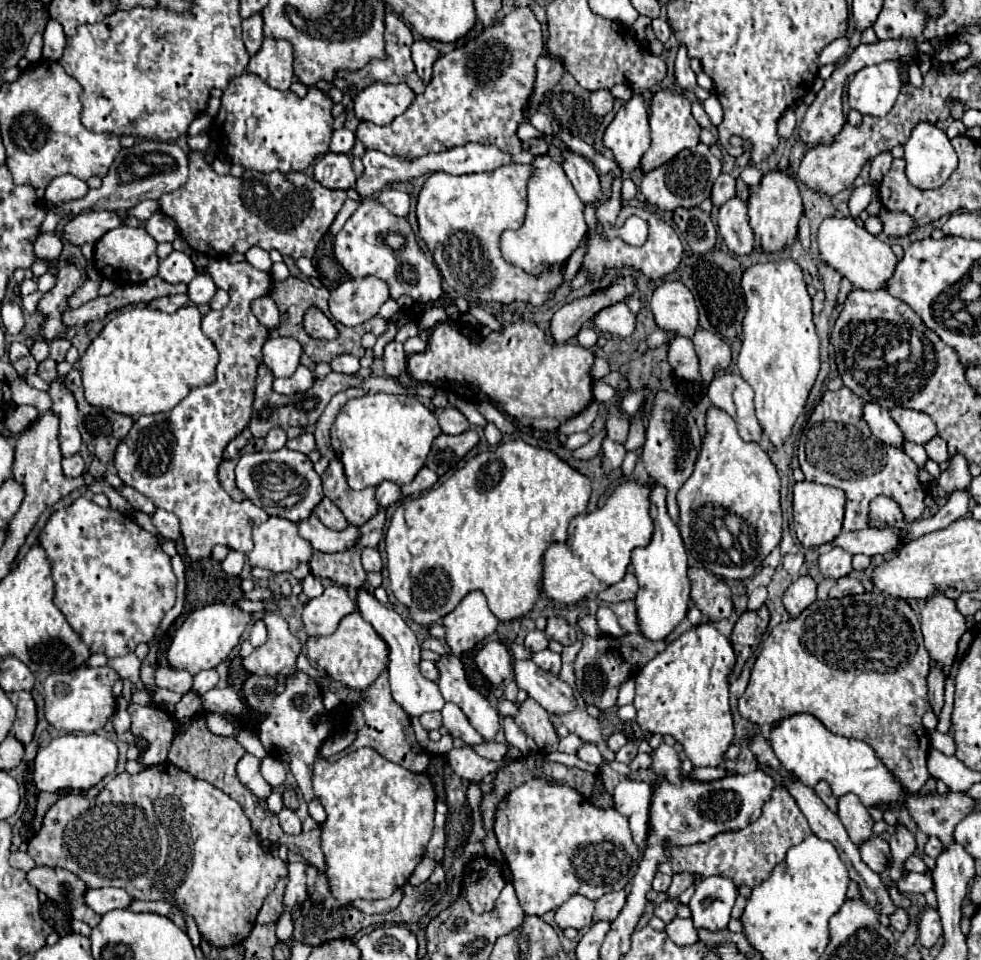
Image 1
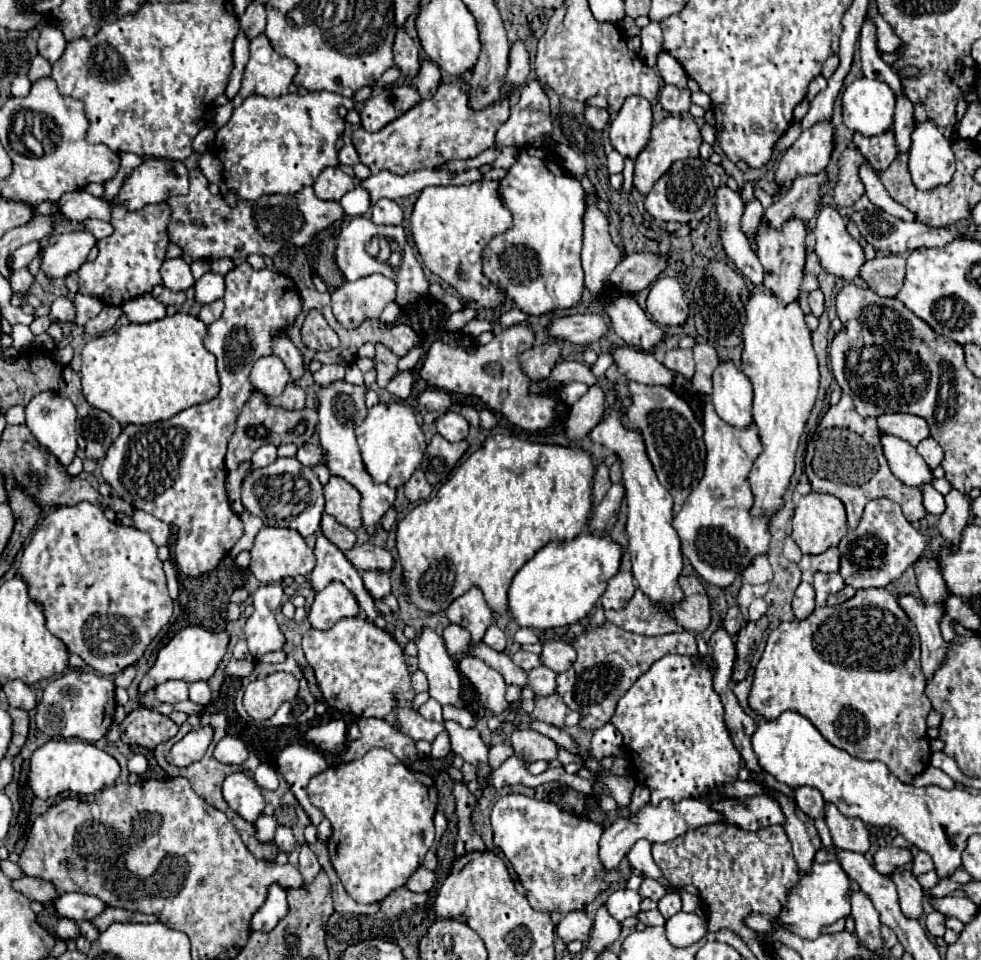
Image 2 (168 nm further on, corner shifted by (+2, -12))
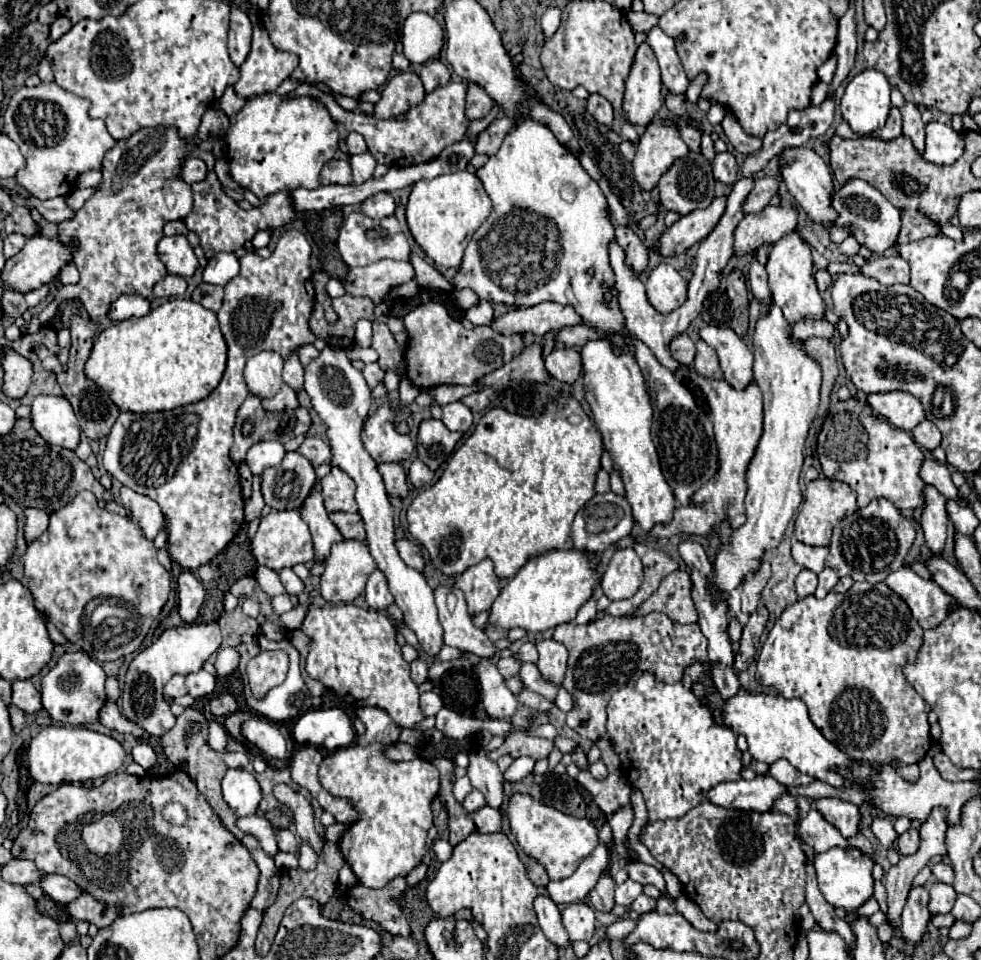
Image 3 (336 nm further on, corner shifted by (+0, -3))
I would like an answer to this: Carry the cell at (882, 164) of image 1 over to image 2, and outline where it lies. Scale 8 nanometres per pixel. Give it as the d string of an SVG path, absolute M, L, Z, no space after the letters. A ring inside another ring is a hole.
M891 131L879 135L879 137L865 137L861 133L853 135L855 147L869 159L871 167L879 173L885 171L893 159L897 157L897 147L895 147L895 137Z

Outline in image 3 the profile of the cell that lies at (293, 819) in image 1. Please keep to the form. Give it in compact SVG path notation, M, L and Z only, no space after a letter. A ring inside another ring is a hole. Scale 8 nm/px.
M279 830L277 832L277 844L279 844L279 850L281 852L291 852L291 854L295 854L297 852L297 838L295 838L295 834L291 832L291 830Z

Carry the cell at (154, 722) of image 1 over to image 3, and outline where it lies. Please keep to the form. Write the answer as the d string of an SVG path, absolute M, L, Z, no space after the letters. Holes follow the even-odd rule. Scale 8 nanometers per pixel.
M185 624L179 628L165 630L153 644L141 650L129 664L125 672L123 686L123 716L141 728L145 728L151 736L161 736L175 726L175 716L171 714L169 704L163 698L163 684L173 674L191 674L197 672L203 662L217 652L221 644L219 626L213 624Z

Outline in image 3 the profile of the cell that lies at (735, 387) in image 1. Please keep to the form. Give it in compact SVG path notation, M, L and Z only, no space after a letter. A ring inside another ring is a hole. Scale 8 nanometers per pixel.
M707 326L699 330L699 336L715 348L719 356L721 370L725 374L725 380L741 390L753 380L753 354L745 346L745 342L731 330L723 326Z

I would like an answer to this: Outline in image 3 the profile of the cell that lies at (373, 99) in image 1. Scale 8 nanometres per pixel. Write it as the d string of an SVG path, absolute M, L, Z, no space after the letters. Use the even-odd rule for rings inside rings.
M395 74L383 88L381 100L375 104L377 118L399 118L407 114L411 106L417 106L425 98L423 84L417 74Z

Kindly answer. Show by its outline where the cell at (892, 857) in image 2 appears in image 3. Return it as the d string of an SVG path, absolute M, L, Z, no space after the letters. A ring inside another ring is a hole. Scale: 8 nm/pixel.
M909 828L907 832L903 832L897 838L897 848L899 848L899 854L903 854L903 856L915 854L919 850L919 830L917 828Z

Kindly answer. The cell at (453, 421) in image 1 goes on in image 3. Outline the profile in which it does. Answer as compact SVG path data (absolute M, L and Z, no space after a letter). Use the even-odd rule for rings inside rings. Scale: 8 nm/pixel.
M451 402L451 404L443 406L443 418L441 420L449 430L459 430L459 432L467 432L473 426L471 410L461 402Z

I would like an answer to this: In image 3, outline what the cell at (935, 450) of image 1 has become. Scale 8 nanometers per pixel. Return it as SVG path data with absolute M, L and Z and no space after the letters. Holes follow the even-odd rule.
M929 420L919 422L919 426L913 428L913 440L923 448L923 450L933 450L941 444L941 432L937 430L935 424Z

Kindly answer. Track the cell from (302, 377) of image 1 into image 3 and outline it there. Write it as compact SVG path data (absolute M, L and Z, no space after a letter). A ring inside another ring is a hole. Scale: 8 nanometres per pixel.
M287 384L281 386L281 390L279 390L279 394L275 398L263 400L261 404L263 404L265 410L295 410L299 406L297 394Z

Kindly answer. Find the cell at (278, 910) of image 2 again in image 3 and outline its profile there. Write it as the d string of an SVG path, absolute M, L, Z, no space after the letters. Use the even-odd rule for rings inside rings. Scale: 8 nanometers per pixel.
M245 834L243 836L243 846L249 850L251 858L255 860L257 868L261 870L259 874L259 880L257 880L257 892L251 900L251 906L257 908L257 910L265 910L267 906L271 906L271 902L275 902L277 898L277 890L279 890L279 880L281 880L281 874L279 870L275 868L275 862L261 850L259 842L255 836L251 834Z

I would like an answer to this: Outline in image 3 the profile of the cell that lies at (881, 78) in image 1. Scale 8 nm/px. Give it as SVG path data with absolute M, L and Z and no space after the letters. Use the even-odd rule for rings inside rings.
M865 70L847 84L839 108L855 134L869 136L885 126L891 110L889 92L887 78L877 70Z

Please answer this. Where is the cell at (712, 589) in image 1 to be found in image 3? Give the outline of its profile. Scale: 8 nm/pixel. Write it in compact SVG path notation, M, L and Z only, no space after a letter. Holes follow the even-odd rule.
M675 570L663 578L659 590L651 594L633 616L647 616L649 612L663 612L679 624L697 622L697 610L691 600L691 578L687 570Z

